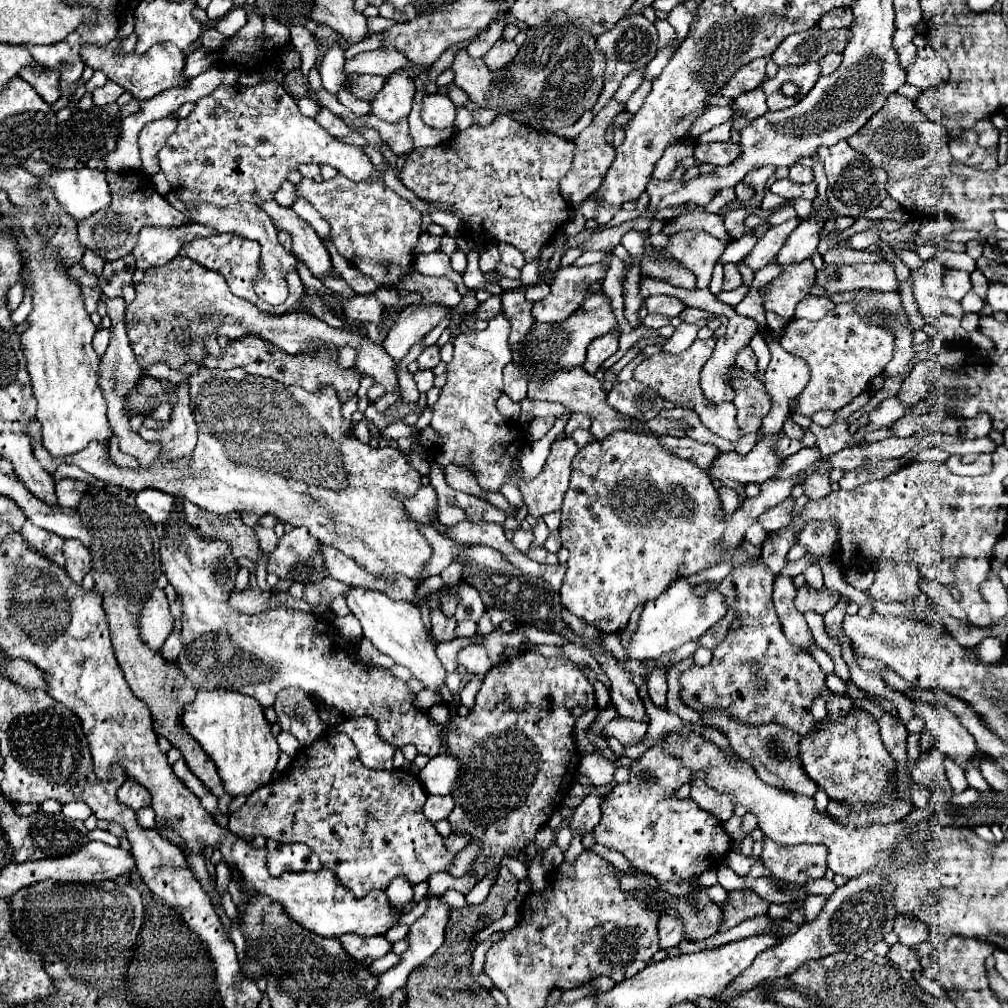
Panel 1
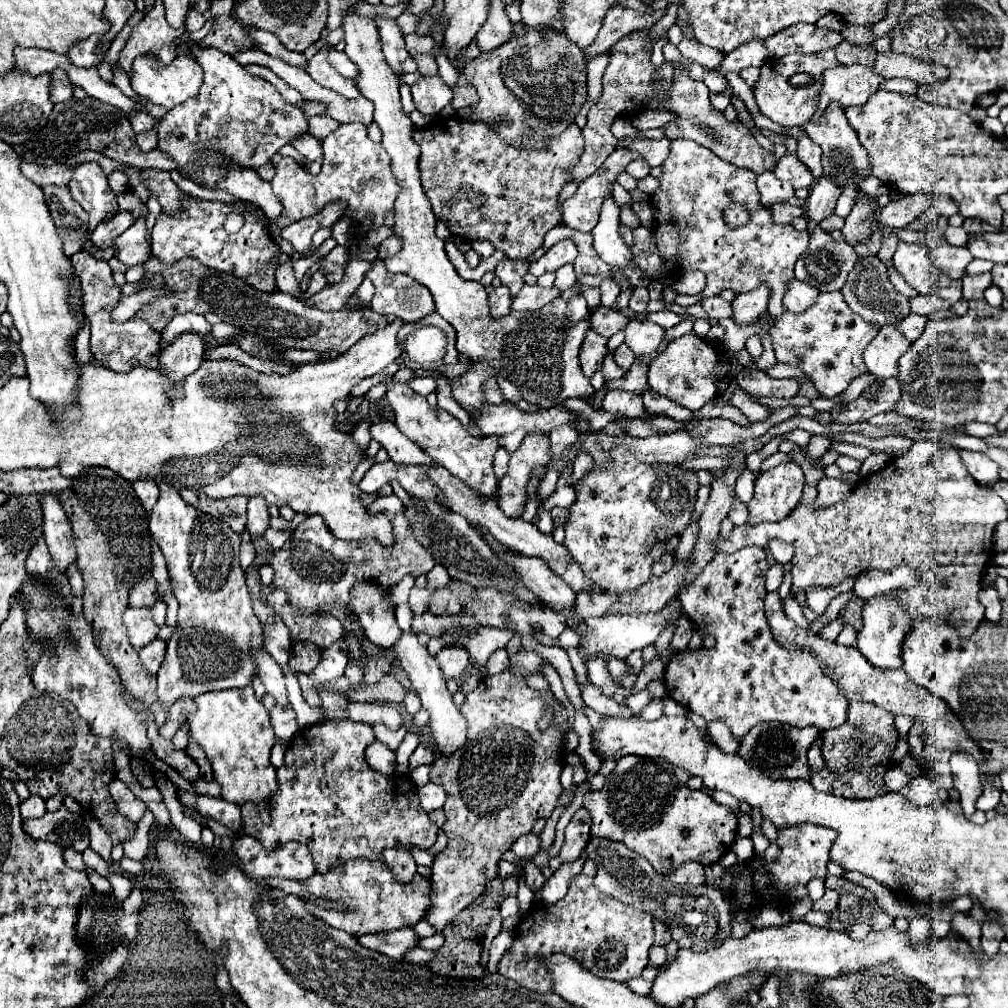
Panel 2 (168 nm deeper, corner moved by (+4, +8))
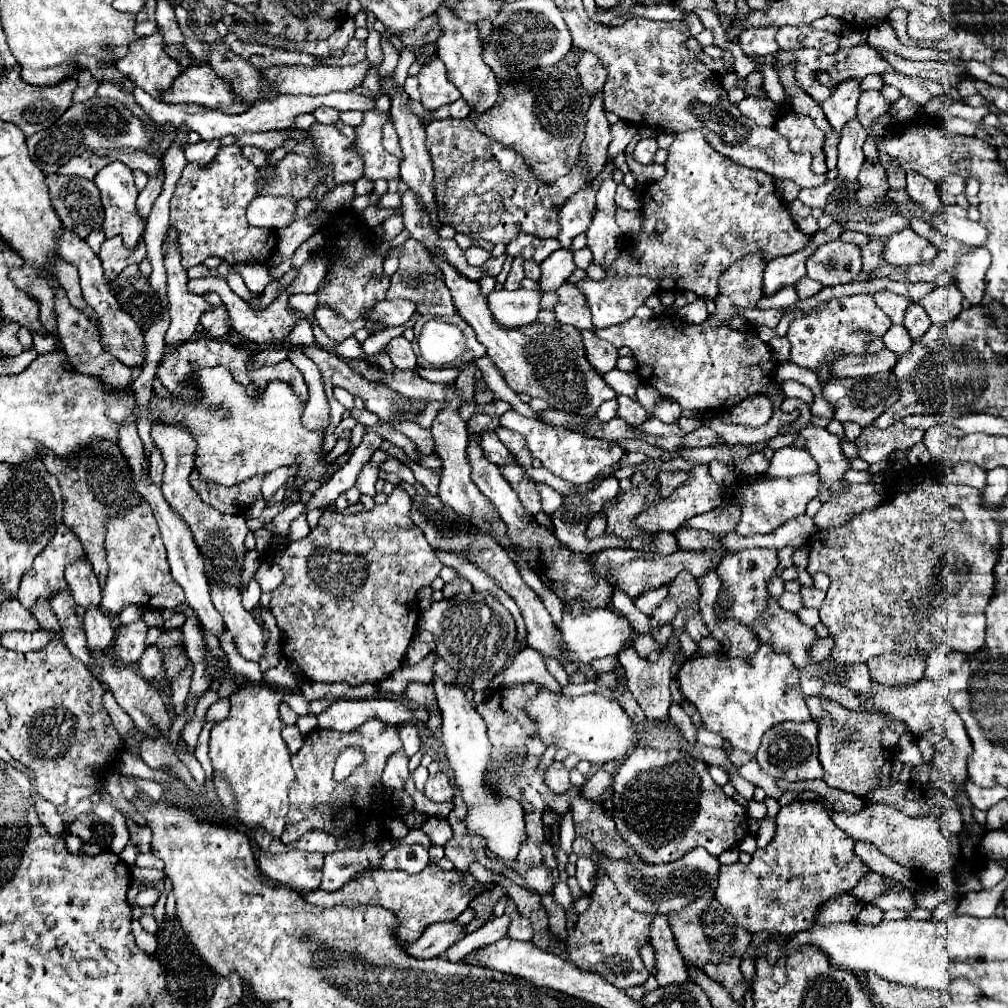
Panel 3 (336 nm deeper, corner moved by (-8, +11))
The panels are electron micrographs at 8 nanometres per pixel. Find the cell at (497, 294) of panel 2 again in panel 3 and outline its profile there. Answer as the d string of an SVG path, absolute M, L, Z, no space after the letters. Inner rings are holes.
M516 258L516 260L512 262L512 270L510 270L510 274L508 274L508 280L504 282L504 288L510 290L510 292L522 288L522 280L524 280L524 266L522 266L522 262L524 262L524 260L520 260L520 258Z

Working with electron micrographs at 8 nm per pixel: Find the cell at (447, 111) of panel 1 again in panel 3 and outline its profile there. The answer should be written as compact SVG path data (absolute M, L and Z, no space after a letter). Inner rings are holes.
M434 58L422 66L422 70L418 74L418 82L420 82L422 104L428 110L436 110L436 108L460 98L458 88L448 80L446 68L444 68L442 60L438 60L438 58Z

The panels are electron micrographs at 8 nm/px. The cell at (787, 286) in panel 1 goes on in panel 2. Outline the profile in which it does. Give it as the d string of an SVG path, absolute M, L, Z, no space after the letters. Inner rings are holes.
M676 139L670 143L670 155L662 163L658 181L660 187L654 191L650 203L654 207L654 233L664 273L672 275L678 271L678 265L684 271L702 271L706 275L702 299L718 295L722 289L745 293L764 281L772 289L768 311L780 317L786 311L782 295L788 281L794 279L796 259L808 247L808 233L788 225L780 227L772 221L770 209L760 205L756 173L722 161L694 141ZM730 203L738 203L750 211L746 225L728 227L724 209Z

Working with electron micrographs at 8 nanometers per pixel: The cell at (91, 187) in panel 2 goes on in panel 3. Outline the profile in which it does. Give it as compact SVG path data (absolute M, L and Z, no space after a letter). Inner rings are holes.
M110 162L108 166L104 166L96 176L94 176L94 184L100 190L100 198L102 198L102 206L106 212L102 230L106 234L106 238L112 238L116 234L122 234L124 244L128 244L132 248L132 244L136 244L136 240L140 240L140 236L144 234L144 220L140 220L140 216L136 216L136 196L138 190L134 186L134 178L132 178L132 170L122 164L122 162Z

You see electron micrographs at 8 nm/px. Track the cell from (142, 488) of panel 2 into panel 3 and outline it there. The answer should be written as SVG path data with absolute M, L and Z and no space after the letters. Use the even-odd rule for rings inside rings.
M152 452L150 454L150 468L148 468L148 476L150 476L150 482L156 484L156 486L162 486L162 470L164 470L164 460L160 456L160 452Z

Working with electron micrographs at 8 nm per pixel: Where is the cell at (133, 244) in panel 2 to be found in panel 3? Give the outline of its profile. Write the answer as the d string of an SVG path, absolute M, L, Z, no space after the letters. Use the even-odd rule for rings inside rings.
M114 236L106 240L100 248L100 260L102 260L104 276L108 276L108 280L116 278L126 266L140 264L144 258L146 258L144 240L138 240L134 248L126 248L122 242L122 236Z

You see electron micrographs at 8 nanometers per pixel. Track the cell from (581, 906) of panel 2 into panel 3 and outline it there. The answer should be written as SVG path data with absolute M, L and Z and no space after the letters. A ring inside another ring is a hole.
M602 868L596 870L596 886L588 896L592 900L588 910L578 914L578 920L574 928L568 930L566 940L560 940L566 946L570 962L574 962L578 968L594 968L604 978L612 980L612 984L616 984L618 988L644 984L650 972L640 960L640 946L650 938L650 924L654 920L654 914L644 914L628 908Z

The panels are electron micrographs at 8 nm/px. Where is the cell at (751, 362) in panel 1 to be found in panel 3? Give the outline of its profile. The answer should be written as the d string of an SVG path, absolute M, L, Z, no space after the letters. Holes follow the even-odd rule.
M894 372L886 374L872 374L864 378L848 378L848 380L830 380L822 386L824 400L836 408L836 420L840 422L858 422L858 424L872 424L888 406L898 402L900 390Z

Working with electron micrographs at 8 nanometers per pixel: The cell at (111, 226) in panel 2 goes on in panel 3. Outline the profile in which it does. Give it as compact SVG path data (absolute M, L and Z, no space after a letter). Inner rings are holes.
M162 178L160 180L150 180L148 186L138 194L138 200L136 200L136 208L138 208L138 214L140 218L148 218L150 210L152 210L152 204L156 200L156 196L160 194L162 190Z

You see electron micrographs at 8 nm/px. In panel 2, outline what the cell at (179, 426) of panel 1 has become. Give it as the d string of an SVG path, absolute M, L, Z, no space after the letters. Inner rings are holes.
M180 335L170 345L164 347L160 359L160 371L168 375L170 381L182 381L186 375L194 373L202 363L206 343L200 335Z

